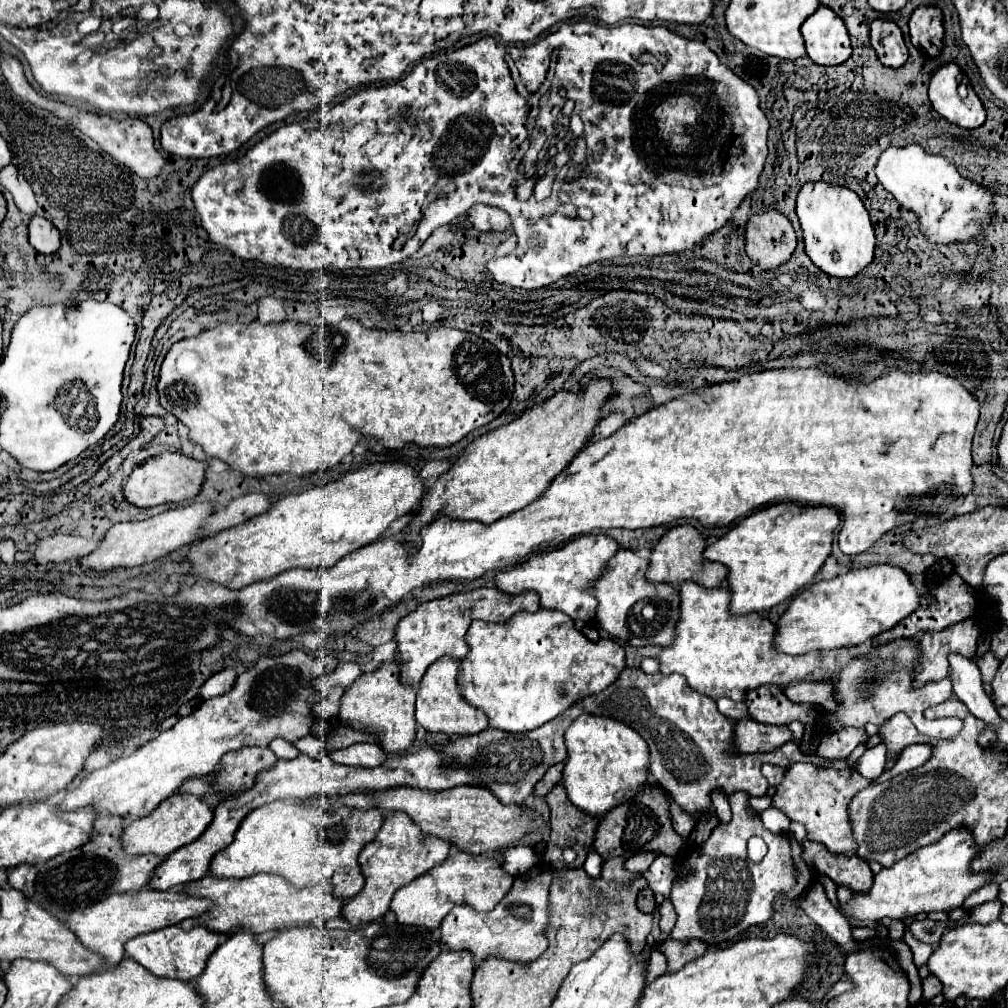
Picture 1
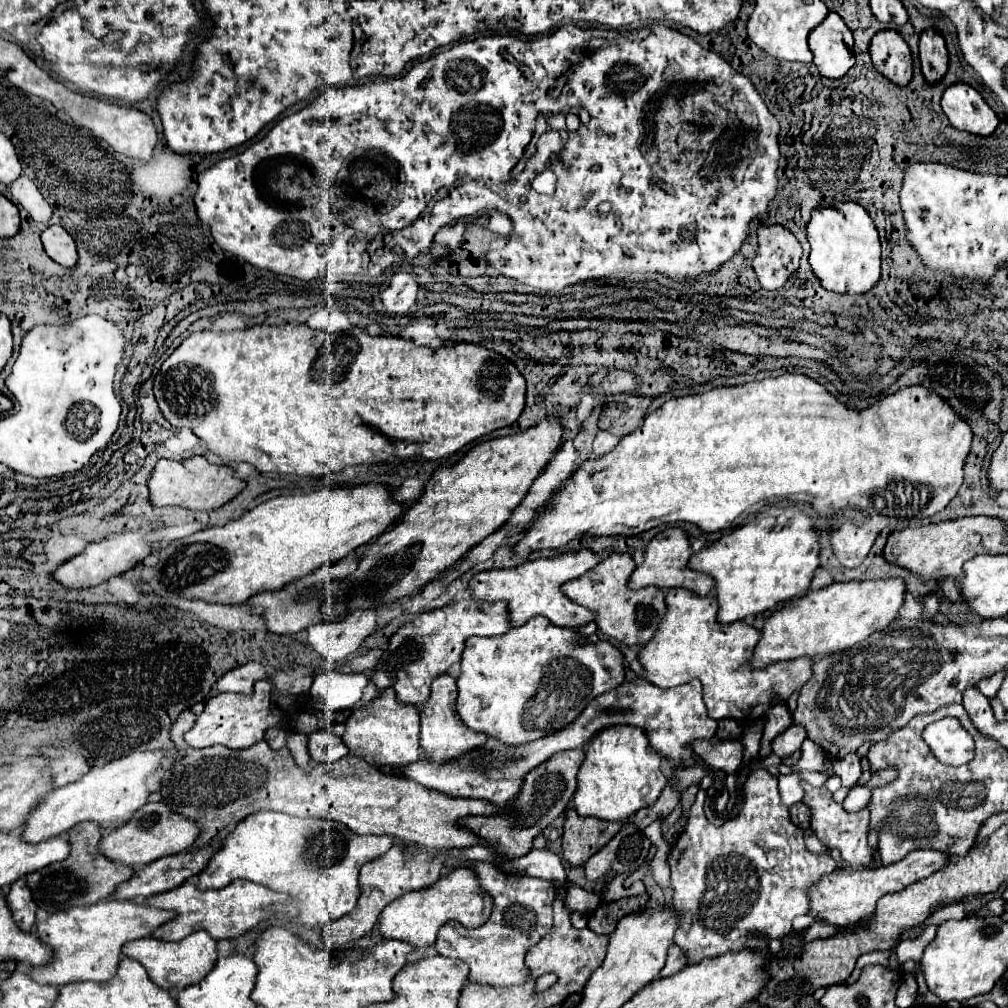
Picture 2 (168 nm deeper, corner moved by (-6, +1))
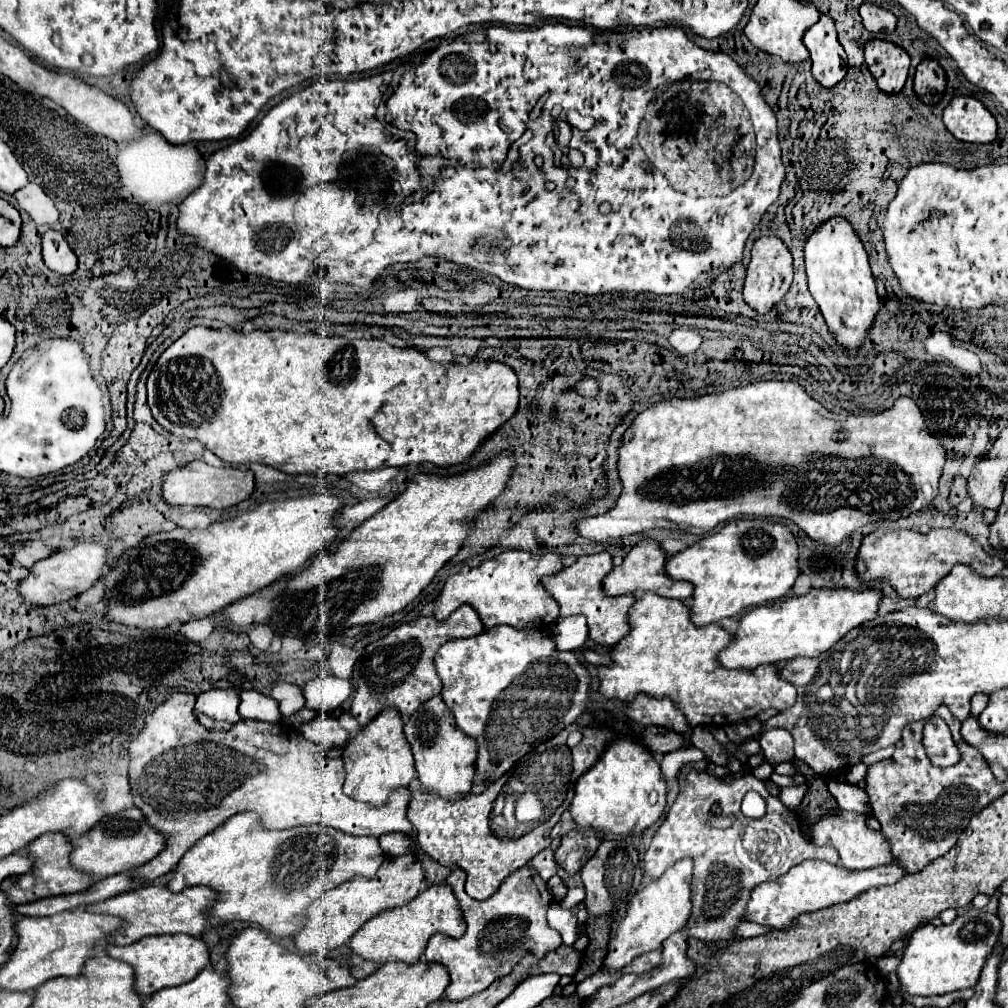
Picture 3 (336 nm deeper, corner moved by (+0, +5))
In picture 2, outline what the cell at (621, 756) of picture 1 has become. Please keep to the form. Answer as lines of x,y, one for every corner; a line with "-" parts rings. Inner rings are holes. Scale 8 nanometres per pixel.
613,726
593,736
585,748
585,762
577,774
577,792
573,796
575,812
583,818
627,820
641,808
649,808
661,796
667,778
661,772
661,756
649,746
645,734
635,726

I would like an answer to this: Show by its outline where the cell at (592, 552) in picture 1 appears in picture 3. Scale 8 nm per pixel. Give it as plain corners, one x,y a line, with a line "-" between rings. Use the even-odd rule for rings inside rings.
507,550
491,560
485,560
477,568
467,574
453,574
443,592
437,598
435,618
443,620
459,606
469,604
481,616
485,628
493,628
499,624
515,626
515,628
537,628
551,626
559,618
559,604
541,584
543,576
557,574
563,570
561,554
533,554
523,550

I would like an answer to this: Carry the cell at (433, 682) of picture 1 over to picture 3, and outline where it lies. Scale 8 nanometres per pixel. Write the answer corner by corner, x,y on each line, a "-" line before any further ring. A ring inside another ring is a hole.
441,694
429,698
415,714
409,716
409,720
405,722
405,736
415,756
417,776
429,792
455,800
471,790
471,784
477,774
475,772
477,742
457,728
455,718
447,710

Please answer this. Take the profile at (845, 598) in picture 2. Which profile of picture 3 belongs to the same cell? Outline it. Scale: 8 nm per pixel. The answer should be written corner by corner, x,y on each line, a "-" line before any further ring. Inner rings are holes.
813,588
805,596
793,596
775,604
753,608
741,618
733,644
729,644
719,654
719,660
725,668
757,668
763,664
793,660
797,656
815,658
827,652
849,630
861,626
863,622
873,620
877,616
881,598
883,598
883,592
873,588
867,588
867,590
849,590
849,588
815,590

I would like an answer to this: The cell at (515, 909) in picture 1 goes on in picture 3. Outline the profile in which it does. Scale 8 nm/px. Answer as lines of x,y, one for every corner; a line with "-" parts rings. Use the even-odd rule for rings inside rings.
531,864
507,876
503,880
503,886
499,886
493,898
487,900
475,900
467,896
465,878
465,870
455,868
445,882
453,888
461,904
467,922
467,932
461,938
435,934
429,938
429,944
425,948
425,960
443,964
451,974
451,984
445,990
445,996
449,1000
463,1000
481,990
487,990
497,978
507,976
527,950
537,956
543,956
563,944
559,932
553,930
545,918
553,898

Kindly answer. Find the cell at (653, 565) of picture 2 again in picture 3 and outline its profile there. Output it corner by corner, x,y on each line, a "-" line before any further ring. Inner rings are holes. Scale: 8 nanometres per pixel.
643,538
637,546
633,546
633,550
625,556
623,564
613,568
607,578
603,580
603,588
607,596
621,596
621,594
633,594
637,598
641,598
647,590
657,592
659,596
667,596
667,598
677,598
677,600
689,600
691,598
691,582
675,582
673,578
667,578
665,572
665,562
667,562
667,554
665,550
653,540
653,538

